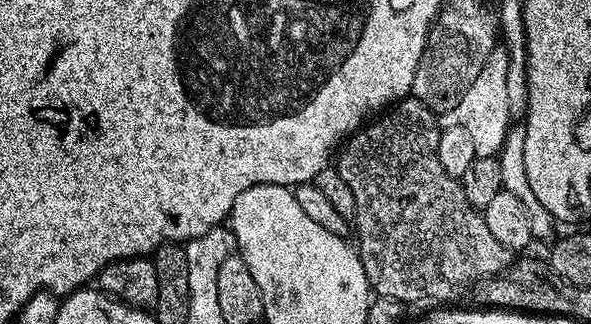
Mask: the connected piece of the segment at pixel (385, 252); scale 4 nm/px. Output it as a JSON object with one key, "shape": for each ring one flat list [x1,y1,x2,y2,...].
{"shape":[[407,98,397,101,393,106,385,109,377,118,371,119,369,123,359,128,349,140,345,141,344,147,336,156,336,167,340,178,344,178,344,182,348,182,348,187,352,189,352,198,356,198,352,228,354,232,355,230,358,231,358,240,362,243,360,246,357,245,356,251,359,258,362,259,364,274,368,278,371,289,379,297,396,299,403,306,409,306,409,304,428,304,426,306,445,305,447,303,445,300,456,299,469,284,474,286,483,280,489,280,492,276,499,276,501,272,505,272,512,264,510,249,500,246,500,241,492,235,492,230,488,230,488,222,485,215,479,209,473,208,468,202,468,198,464,198,464,190,461,183,455,177,447,174,444,166,440,166,440,158,438,157,439,142,439,117,431,108,424,106,424,102]]}

